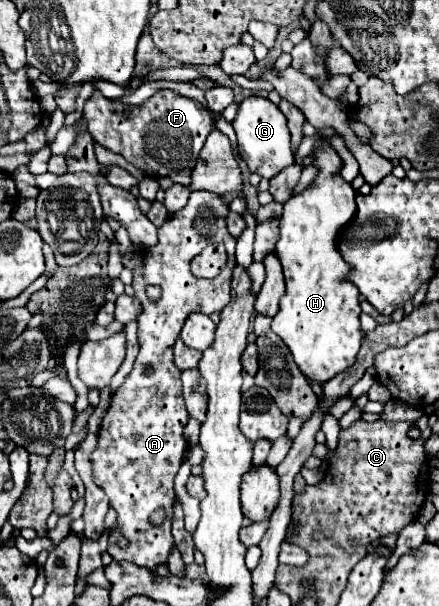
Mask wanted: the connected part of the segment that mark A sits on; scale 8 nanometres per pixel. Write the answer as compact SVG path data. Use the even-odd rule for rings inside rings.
M193 191L187 205L173 215L169 215L163 225L159 227L159 241L153 247L147 247L141 259L141 267L133 269L133 289L135 297L141 301L141 315L137 317L139 321L139 355L135 359L133 371L127 375L123 385L115 391L111 405L103 417L103 425L99 431L99 443L97 449L91 453L91 463L93 463L93 479L95 483L107 493L109 505L117 511L117 529L109 535L109 553L113 559L125 559L131 561L139 567L155 569L159 563L167 561L167 555L173 545L173 535L171 535L171 511L175 503L175 491L173 491L173 479L181 467L183 453L187 449L187 441L183 439L183 427L189 419L189 413L185 409L185 401L181 395L181 371L173 363L173 345L175 339L179 337L179 331L187 319L189 313L201 311L201 313L219 313L231 299L231 273L235 267L235 239L227 231L227 213L229 213L229 203L221 195L213 195L211 191ZM209 243L223 243L227 249L227 265L225 269L215 277L215 279L201 279L191 273L191 259L199 255ZM147 285L159 285L163 289L163 295L159 301L149 301L145 299L145 287ZM145 365L151 365L153 371L145 375ZM163 509L165 511L165 521L161 525L151 523L151 515ZM127 537L129 545L119 547L117 539Z

